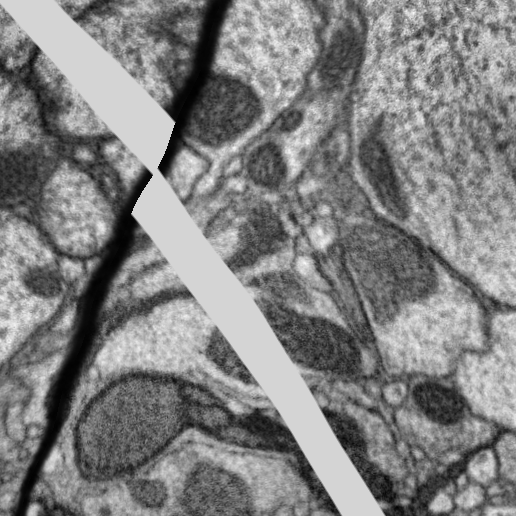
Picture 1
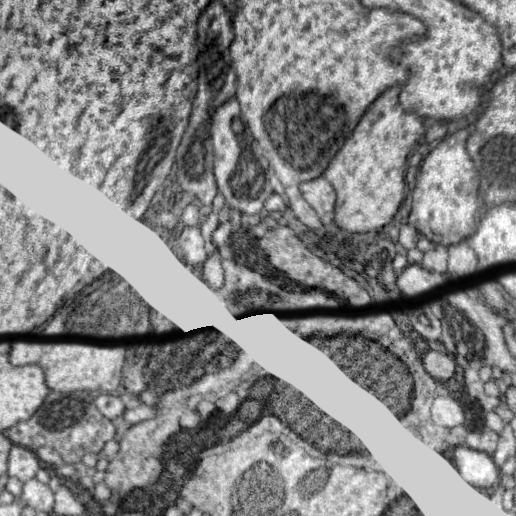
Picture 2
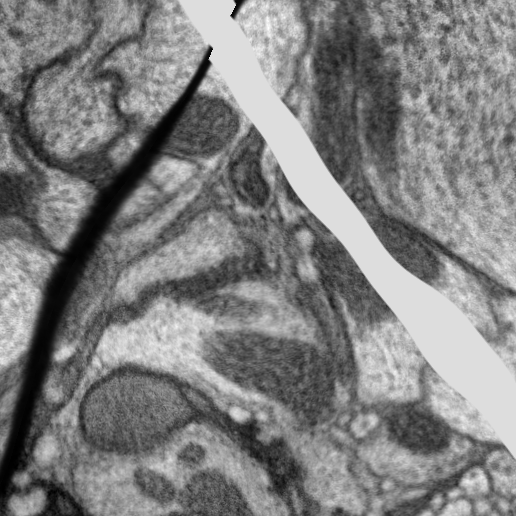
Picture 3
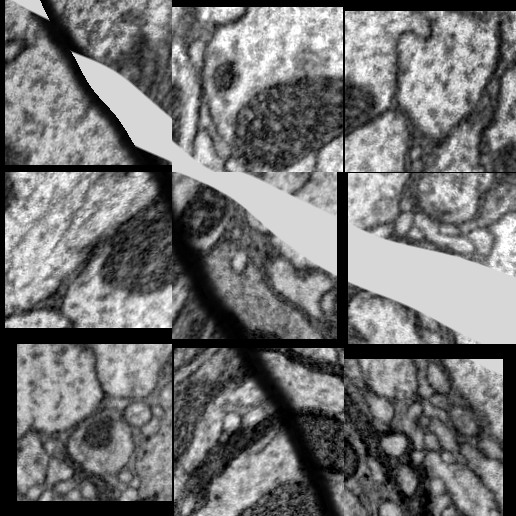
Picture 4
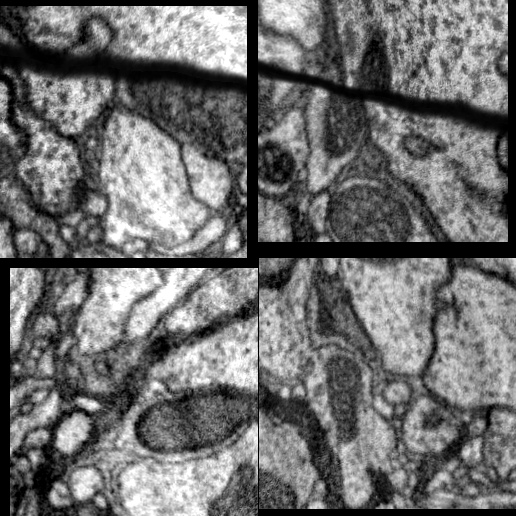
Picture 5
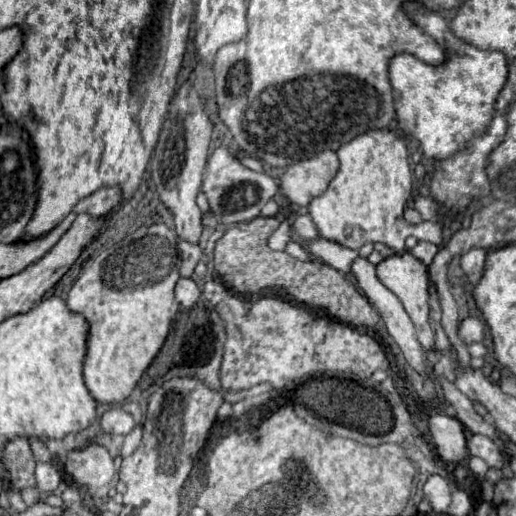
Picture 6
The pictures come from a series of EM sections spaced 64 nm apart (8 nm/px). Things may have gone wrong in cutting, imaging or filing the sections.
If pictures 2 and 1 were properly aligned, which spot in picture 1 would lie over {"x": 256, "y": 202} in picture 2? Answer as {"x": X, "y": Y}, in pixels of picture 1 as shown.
{"x": 254, "y": 188}

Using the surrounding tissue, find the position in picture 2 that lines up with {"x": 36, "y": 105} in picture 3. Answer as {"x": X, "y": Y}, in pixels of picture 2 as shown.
{"x": 492, "y": 63}

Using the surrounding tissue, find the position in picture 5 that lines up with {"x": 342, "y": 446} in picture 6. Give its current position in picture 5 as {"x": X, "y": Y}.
{"x": 199, "y": 462}

